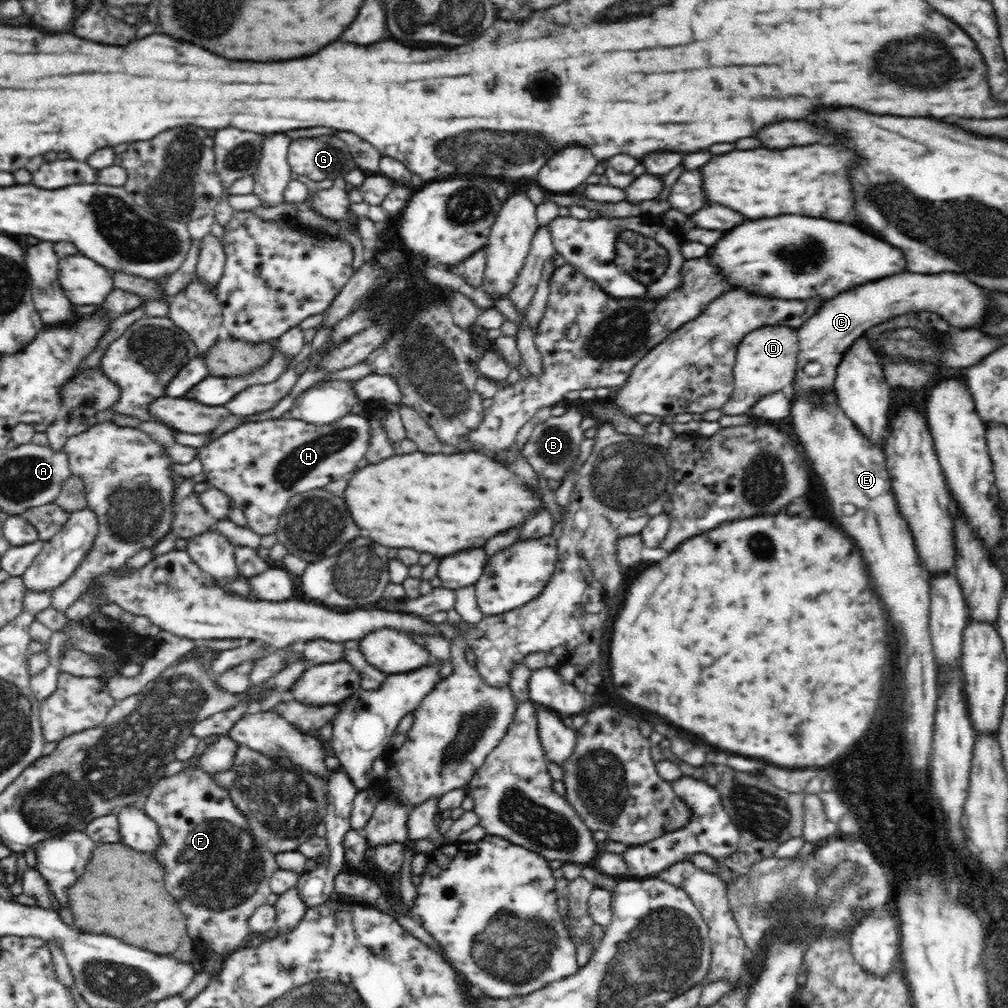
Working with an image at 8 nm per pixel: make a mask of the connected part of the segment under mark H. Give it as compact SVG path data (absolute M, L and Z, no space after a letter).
M348 413L332 424L308 424L303 420L268 419L264 422L242 423L236 430L214 439L210 446L199 447L197 456L201 460L203 474L206 474L210 486L228 495L242 509L247 526L256 534L274 534L279 516L288 506L292 496L301 492L322 489L326 484L354 472L358 462L366 456L370 446L370 423L364 415Z

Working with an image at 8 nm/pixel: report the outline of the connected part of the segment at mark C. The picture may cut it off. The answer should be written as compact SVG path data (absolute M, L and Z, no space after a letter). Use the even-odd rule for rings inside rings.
M904 272L900 276L890 276L890 278L872 282L872 284L864 284L860 288L854 288L852 292L841 292L824 302L816 314L808 317L808 320L797 330L799 351L795 379L791 384L789 398L794 400L796 394L804 396L804 394L810 394L816 390L834 390L836 366L840 364L845 350L852 347L858 337L865 334L868 328L876 326L880 322L886 322L892 317L907 312L919 313L920 310L936 312L950 325L974 329L980 322L984 322L982 318L986 318L984 314L990 312L992 306L980 286L968 282L966 276L954 274L954 272L932 274L932 276ZM810 362L820 364L822 370L818 376L810 377L804 374L804 368Z

